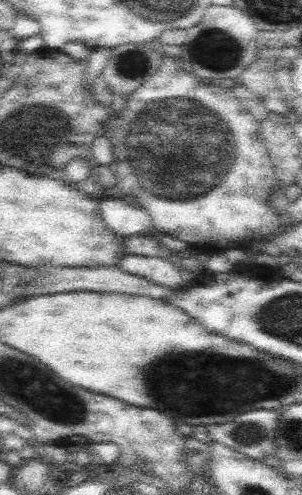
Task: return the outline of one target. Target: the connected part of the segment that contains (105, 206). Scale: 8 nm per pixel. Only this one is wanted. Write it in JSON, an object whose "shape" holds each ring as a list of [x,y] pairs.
{"shape":[[[100,199],[99,213],[108,229],[128,239],[132,235],[144,235],[156,231],[150,215],[140,206],[133,207],[124,199]]]}

